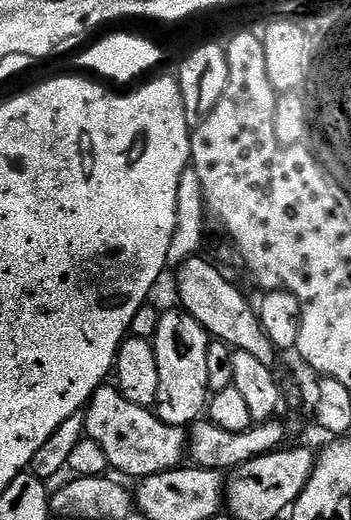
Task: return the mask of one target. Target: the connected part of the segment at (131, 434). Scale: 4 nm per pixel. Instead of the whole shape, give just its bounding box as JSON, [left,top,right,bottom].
[84,384,188,480]

